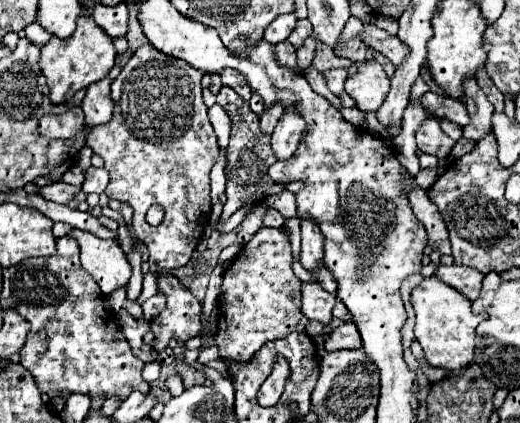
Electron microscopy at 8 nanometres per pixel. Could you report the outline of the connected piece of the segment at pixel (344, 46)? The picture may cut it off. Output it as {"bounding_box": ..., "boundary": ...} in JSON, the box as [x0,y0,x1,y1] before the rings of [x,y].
{"bounding_box":[334,17,368,63],"boundary":[[[350,17],[342,35],[340,35],[340,43],[338,43],[338,49],[334,49],[336,57],[344,57],[352,63],[360,63],[360,61],[366,61],[366,53],[368,53],[368,47],[358,39],[358,31],[362,31],[362,21],[356,19],[356,17]]]}

